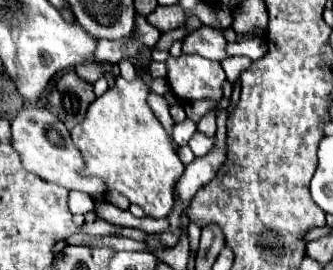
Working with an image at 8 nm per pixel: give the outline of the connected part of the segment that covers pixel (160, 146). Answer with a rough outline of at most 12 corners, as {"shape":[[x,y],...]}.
{"shape":[[140,75],[72,129],[82,175],[168,217],[184,165]]}

